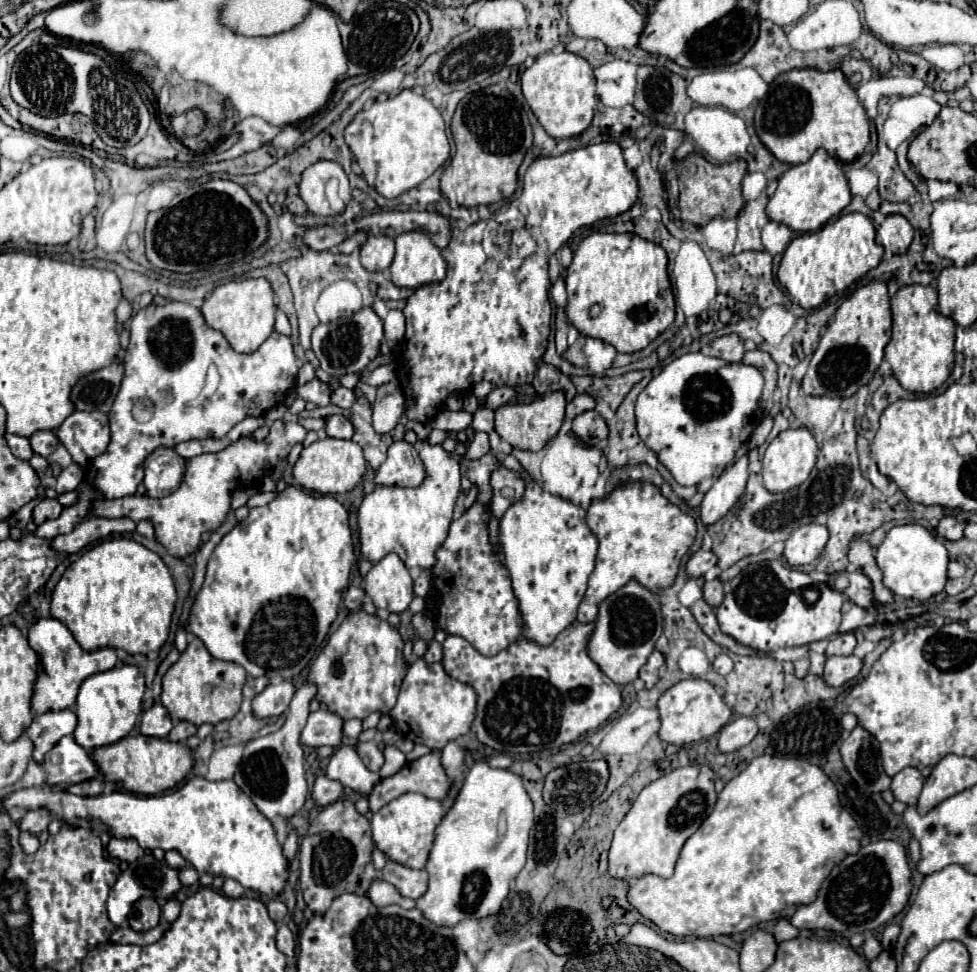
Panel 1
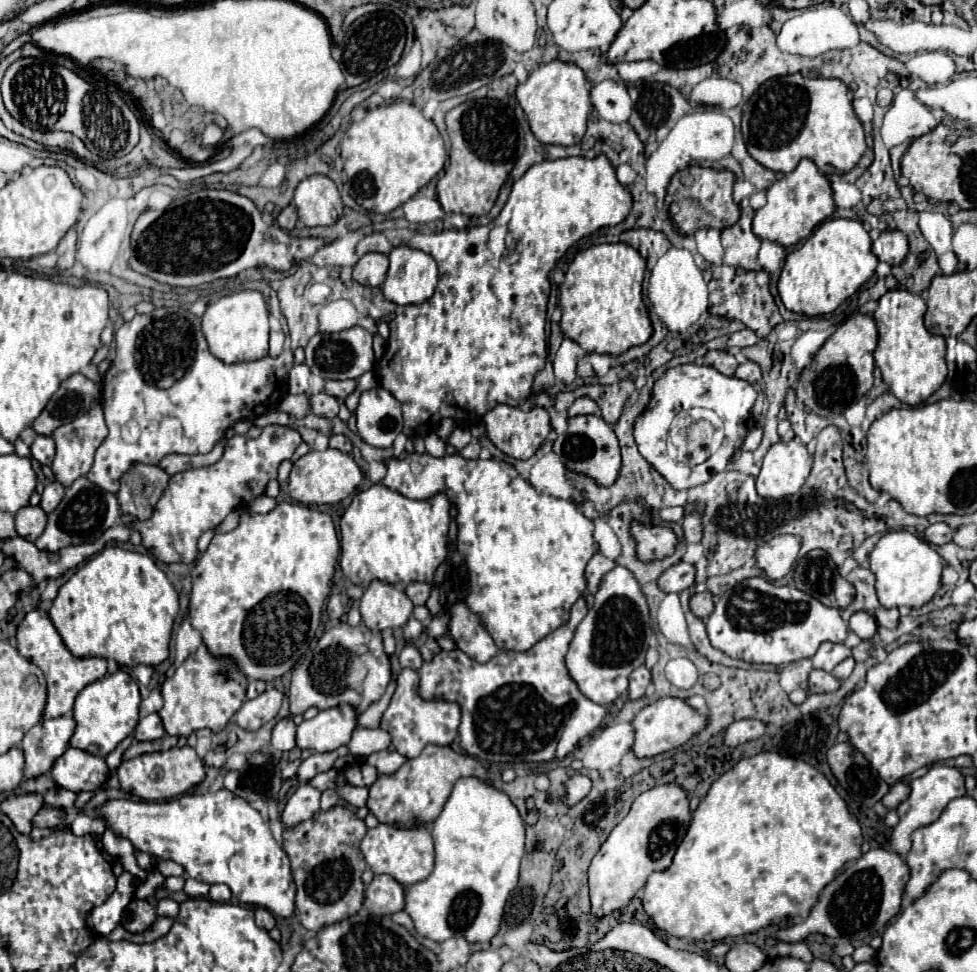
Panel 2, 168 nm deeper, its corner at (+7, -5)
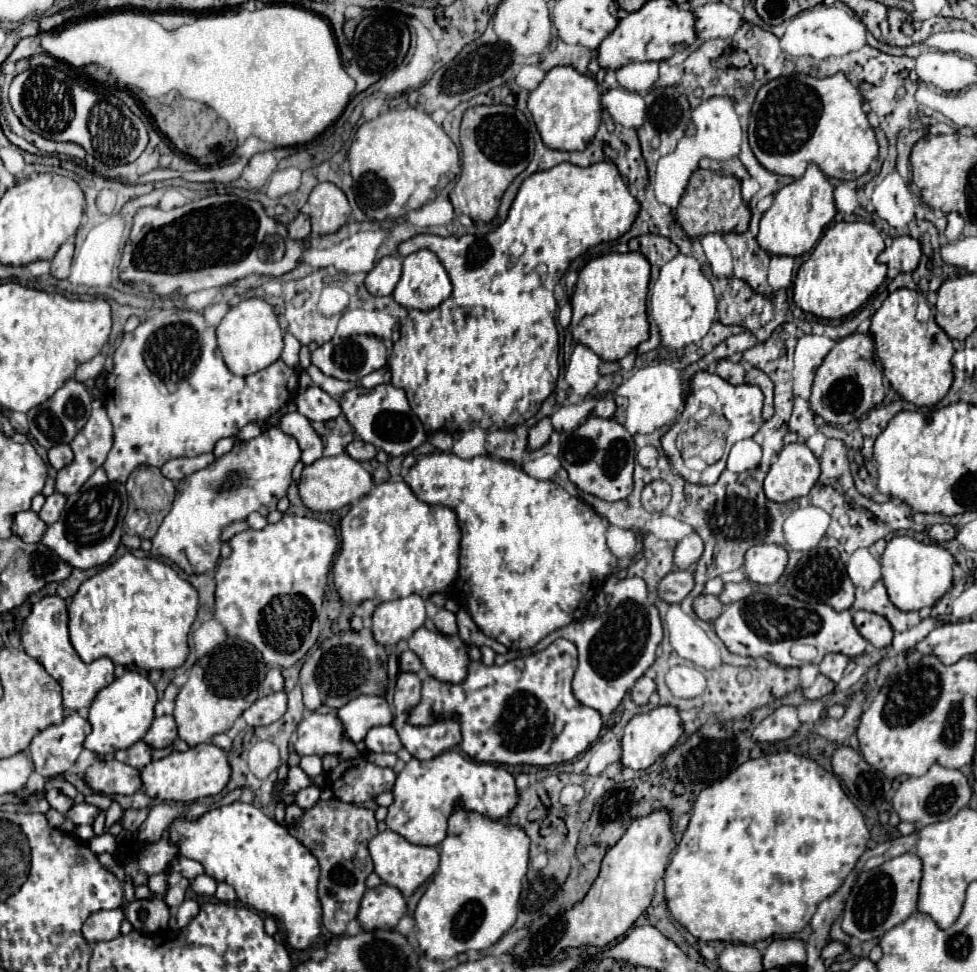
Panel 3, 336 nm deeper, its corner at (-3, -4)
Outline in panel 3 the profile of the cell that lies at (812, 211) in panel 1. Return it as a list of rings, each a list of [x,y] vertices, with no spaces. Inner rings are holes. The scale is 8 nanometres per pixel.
[[[811,163],[801,179],[795,179],[793,183],[785,185],[781,191],[775,193],[773,205],[763,213],[761,225],[759,225],[759,245],[769,255],[803,255],[815,247],[815,243],[821,239],[827,223],[833,221],[837,209],[833,201],[833,185],[823,175],[823,171]]]

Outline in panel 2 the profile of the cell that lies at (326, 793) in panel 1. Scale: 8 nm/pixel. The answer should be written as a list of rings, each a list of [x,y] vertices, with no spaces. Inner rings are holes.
[[[301,784],[297,786],[297,790],[289,796],[283,812],[281,812],[281,820],[285,826],[295,826],[299,822],[309,820],[315,812],[319,812],[319,798],[321,792],[315,790],[309,784]]]

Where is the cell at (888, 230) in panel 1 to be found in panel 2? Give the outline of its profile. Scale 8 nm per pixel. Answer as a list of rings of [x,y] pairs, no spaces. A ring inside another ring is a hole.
[[[889,230],[883,232],[875,242],[873,242],[873,254],[881,260],[887,262],[891,266],[897,266],[903,262],[903,258],[907,256],[907,236],[903,232],[897,230]]]

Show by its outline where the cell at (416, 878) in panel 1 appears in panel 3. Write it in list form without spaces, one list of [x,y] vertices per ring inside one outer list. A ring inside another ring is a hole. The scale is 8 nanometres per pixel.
[[[381,883],[375,889],[367,889],[357,919],[363,929],[371,927],[395,927],[407,913],[407,901],[397,887]]]

